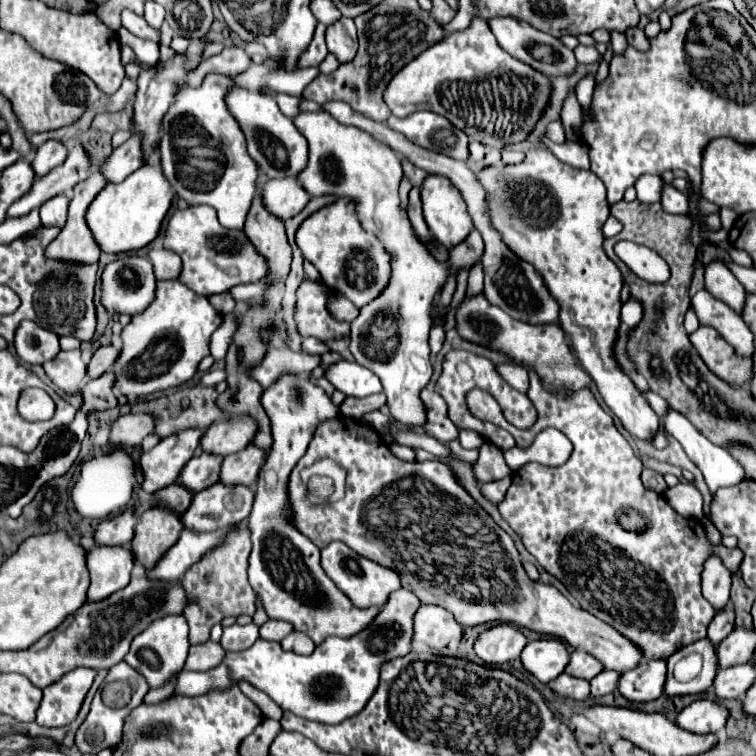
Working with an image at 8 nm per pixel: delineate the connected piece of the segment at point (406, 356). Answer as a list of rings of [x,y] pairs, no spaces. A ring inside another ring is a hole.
[[[301,112],[295,120],[297,130],[307,138],[309,142],[309,164],[307,168],[297,176],[307,188],[311,196],[339,196],[339,198],[349,198],[355,202],[355,212],[359,216],[359,222],[365,230],[375,234],[387,252],[391,254],[391,276],[383,292],[365,304],[359,310],[359,316],[351,322],[351,334],[349,334],[349,350],[355,358],[357,364],[365,368],[373,368],[373,372],[379,376],[383,390],[387,394],[387,406],[389,406],[389,416],[401,424],[409,426],[421,426],[425,424],[425,408],[423,402],[419,400],[419,392],[423,386],[427,386],[431,378],[431,350],[429,350],[429,330],[431,330],[431,304],[435,296],[441,292],[449,276],[457,276],[459,270],[469,270],[475,266],[481,256],[483,256],[483,238],[479,230],[473,230],[467,240],[455,248],[449,250],[447,262],[439,262],[433,258],[433,254],[419,242],[419,238],[413,232],[413,226],[407,218],[407,210],[401,208],[399,200],[399,182],[403,176],[401,170],[401,160],[399,156],[383,142],[379,142],[375,136],[369,132],[363,132],[355,126],[345,126],[337,122],[333,116],[327,112]]]

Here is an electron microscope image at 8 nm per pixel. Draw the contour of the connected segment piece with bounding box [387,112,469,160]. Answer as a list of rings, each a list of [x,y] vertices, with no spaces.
[[[413,112],[407,118],[391,116],[387,124],[391,130],[401,132],[407,140],[421,148],[443,152],[457,160],[467,160],[469,138],[461,130],[453,128],[453,124],[439,114]]]

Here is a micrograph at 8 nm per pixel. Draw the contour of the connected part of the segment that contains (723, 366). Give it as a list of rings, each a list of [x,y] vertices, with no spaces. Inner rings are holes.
[[[699,326],[689,340],[697,348],[703,362],[715,372],[719,378],[727,380],[729,384],[743,386],[751,380],[753,372],[753,358],[739,358],[733,354],[733,348],[709,326]]]

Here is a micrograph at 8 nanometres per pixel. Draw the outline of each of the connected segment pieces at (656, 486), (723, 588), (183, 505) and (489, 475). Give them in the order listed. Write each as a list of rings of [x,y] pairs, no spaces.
[[[643,468],[643,472],[641,472],[641,482],[643,482],[647,488],[657,490],[659,494],[667,489],[663,476],[657,474],[655,470],[649,470],[649,468]]]
[[[711,554],[703,568],[703,596],[713,604],[715,610],[729,602],[731,570],[723,564],[717,554]]]
[[[175,482],[175,484],[163,488],[163,490],[159,490],[159,492],[155,494],[155,502],[163,502],[163,504],[167,504],[169,508],[173,508],[173,510],[179,512],[179,514],[183,514],[183,512],[189,510],[191,500],[193,500],[193,492],[187,490],[187,488],[185,488],[183,484],[179,484],[179,482]]]
[[[485,442],[479,450],[479,460],[475,462],[475,474],[481,482],[493,482],[511,474],[511,470],[507,468],[503,452],[491,442]]]

